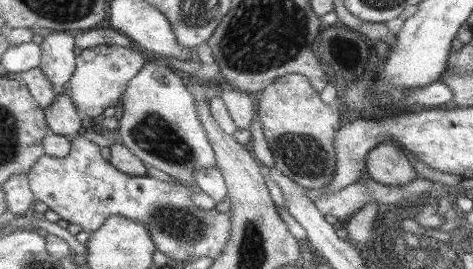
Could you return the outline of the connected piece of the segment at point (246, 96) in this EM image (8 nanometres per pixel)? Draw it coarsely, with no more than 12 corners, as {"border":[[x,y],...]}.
{"border":[[232,89],[219,93],[239,130],[249,130],[255,96]]}

